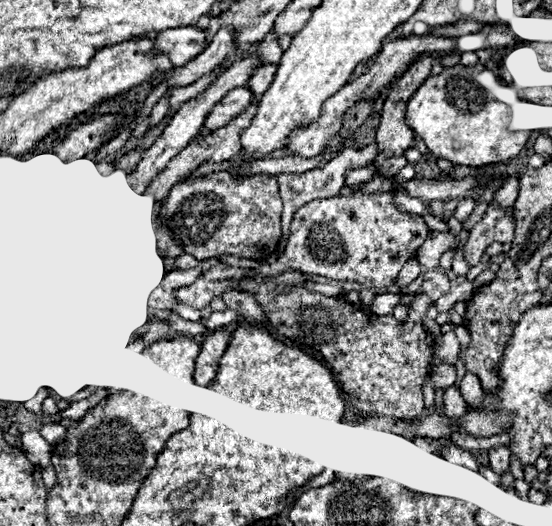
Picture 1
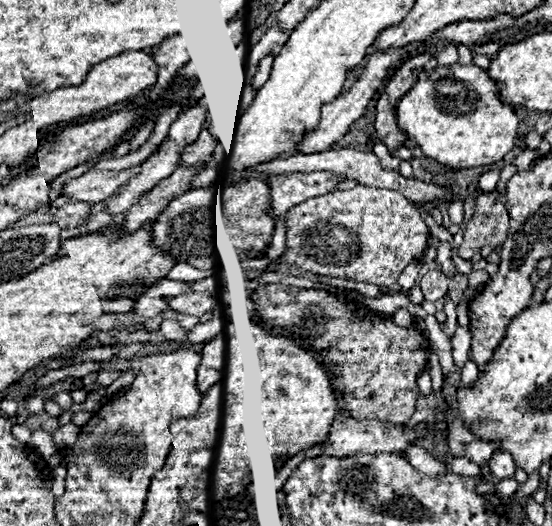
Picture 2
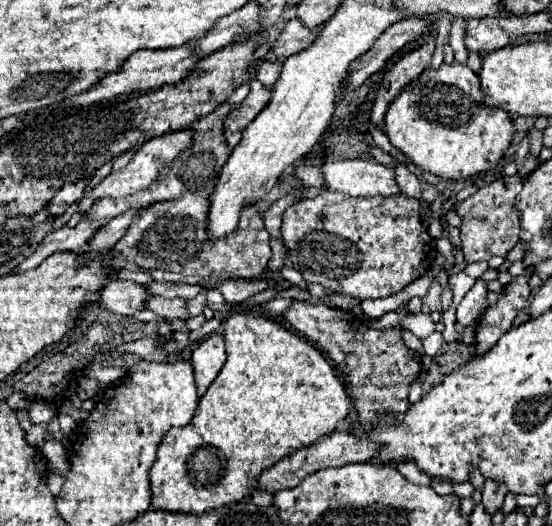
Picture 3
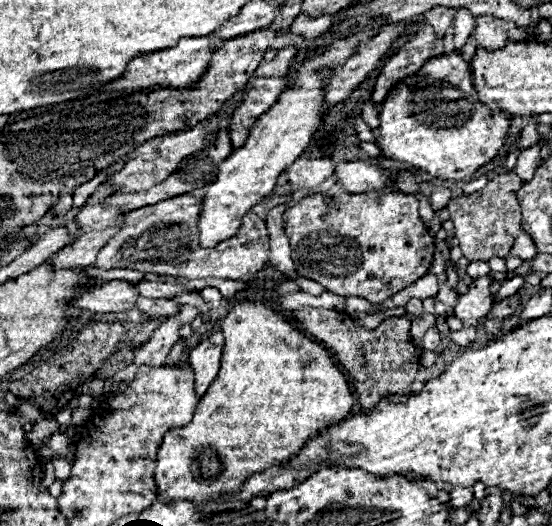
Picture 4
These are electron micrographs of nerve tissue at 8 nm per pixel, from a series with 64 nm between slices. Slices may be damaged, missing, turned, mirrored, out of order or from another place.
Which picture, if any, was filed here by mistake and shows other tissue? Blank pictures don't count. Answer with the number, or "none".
none

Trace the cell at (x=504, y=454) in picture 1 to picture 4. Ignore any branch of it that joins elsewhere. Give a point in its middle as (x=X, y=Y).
(x=490, y=510)

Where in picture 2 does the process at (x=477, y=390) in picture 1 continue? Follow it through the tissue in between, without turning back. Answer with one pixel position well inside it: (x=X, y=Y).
(x=470, y=375)

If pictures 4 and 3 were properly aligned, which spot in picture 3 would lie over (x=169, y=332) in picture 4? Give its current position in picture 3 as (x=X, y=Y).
(x=169, y=332)

